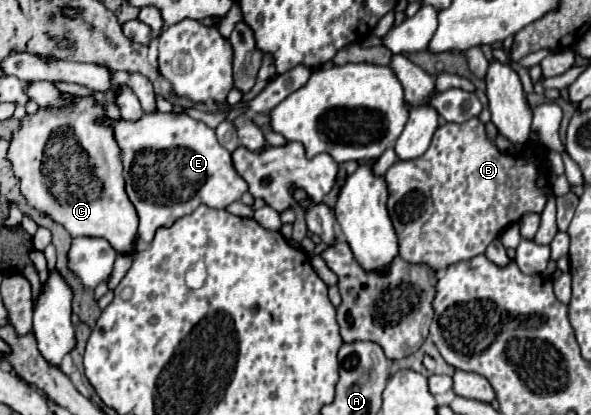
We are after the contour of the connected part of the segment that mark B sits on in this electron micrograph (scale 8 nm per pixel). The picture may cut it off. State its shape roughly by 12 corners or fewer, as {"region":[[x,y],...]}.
{"region":[[478,117],[386,171],[400,257],[486,253],[552,197],[546,151]]}

